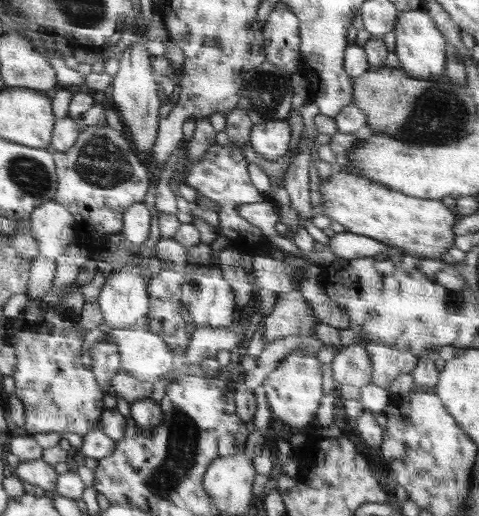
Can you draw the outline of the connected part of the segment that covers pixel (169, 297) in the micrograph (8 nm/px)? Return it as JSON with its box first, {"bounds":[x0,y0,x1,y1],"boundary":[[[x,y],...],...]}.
{"bounds":[144,261,191,349],"boundary":[[[163,261],[161,270],[150,274],[149,281],[150,312],[148,315],[150,322],[144,325],[152,330],[154,334],[165,338],[171,349],[188,346],[191,337],[186,333],[187,323],[180,315],[183,276],[177,271],[173,262]]]}

